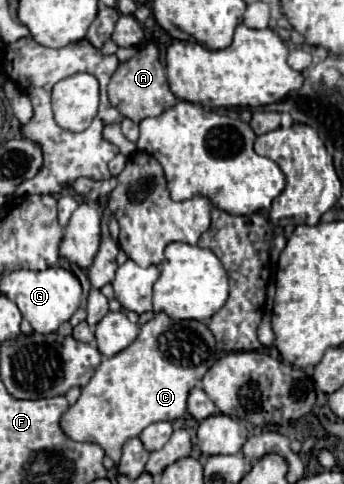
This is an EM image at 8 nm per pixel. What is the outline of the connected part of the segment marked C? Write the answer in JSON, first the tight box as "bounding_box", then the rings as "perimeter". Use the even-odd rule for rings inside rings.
{"bounding_box":[60,312,216,464],"perimeter":[[[158,312],[140,328],[138,338],[126,350],[100,362],[90,382],[82,388],[78,402],[62,416],[60,426],[76,442],[100,444],[118,464],[128,438],[136,438],[154,422],[172,422],[184,416],[188,392],[202,380],[216,358],[216,340],[204,322],[172,320]]]}

